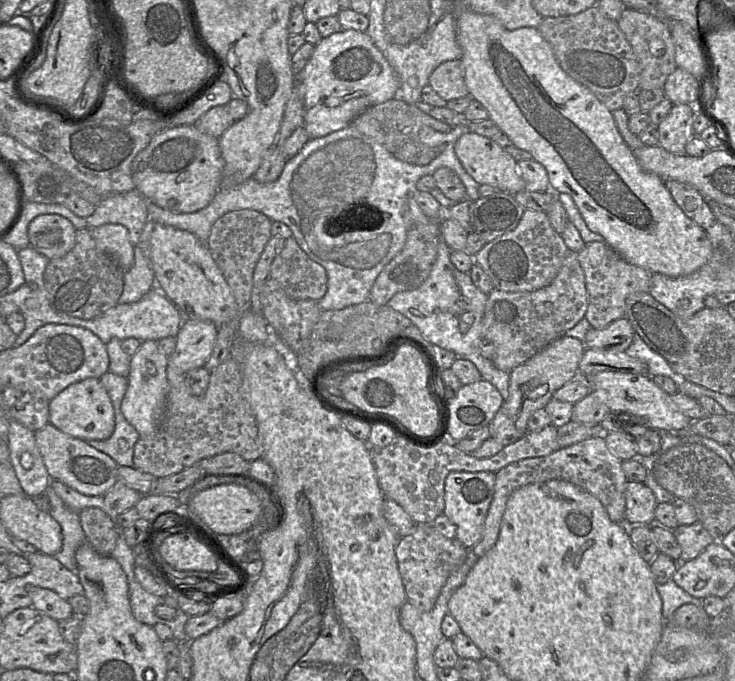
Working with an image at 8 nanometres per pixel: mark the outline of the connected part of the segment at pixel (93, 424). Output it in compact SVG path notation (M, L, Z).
M97 378L73 383L49 401L49 423L65 434L87 440L106 440L114 432L114 410L107 391Z

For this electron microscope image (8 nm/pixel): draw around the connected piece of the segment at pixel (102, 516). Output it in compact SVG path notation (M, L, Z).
M96 507L84 508L78 515L86 541L98 553L111 556L118 536L122 534L118 526L104 511Z

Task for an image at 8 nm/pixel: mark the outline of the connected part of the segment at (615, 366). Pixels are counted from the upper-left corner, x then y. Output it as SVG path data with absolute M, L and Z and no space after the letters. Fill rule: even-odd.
M586 348L579 362L578 375L588 377L600 371L647 375L646 365L625 352Z

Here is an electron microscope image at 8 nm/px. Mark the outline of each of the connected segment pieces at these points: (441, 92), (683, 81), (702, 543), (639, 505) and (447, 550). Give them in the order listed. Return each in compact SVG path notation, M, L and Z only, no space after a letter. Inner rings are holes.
M460 59L441 63L431 73L428 84L445 101L469 95Z
M677 67L666 79L663 91L672 104L691 104L697 111L701 85L693 75Z
M699 521L691 525L677 525L673 534L681 548L680 562L696 558L715 540Z
M627 481L625 487L625 524L652 526L655 524L657 501L643 482Z
M415 524L408 535L399 538L396 547L399 573L407 601L420 611L430 611L449 576L466 560L469 550L456 538L446 538L430 524Z

